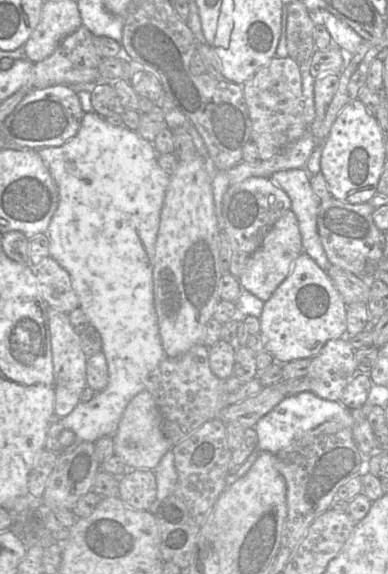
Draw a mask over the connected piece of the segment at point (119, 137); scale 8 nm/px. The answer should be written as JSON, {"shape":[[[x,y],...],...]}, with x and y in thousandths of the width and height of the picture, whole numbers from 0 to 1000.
{"shape":[[[258,136],[242,145],[204,145],[178,148],[198,160],[216,195],[216,202],[211,206],[201,230],[191,235],[191,239],[152,256],[113,256],[103,260],[88,260],[95,261],[106,277],[131,300],[152,333],[149,361],[131,382],[119,406],[126,413],[126,444],[178,476],[186,500],[204,519],[204,535],[219,544],[229,556],[232,566],[240,568],[260,585],[263,611],[273,622],[281,648],[281,666],[265,681],[250,683],[245,690],[227,700],[204,700],[180,721],[160,728],[165,746],[186,749],[196,758],[196,765],[180,777],[157,784],[155,789],[186,787],[214,768],[245,772],[255,763],[265,760],[291,761],[304,749],[304,740],[325,707],[356,685],[376,679],[376,667],[387,652],[428,620],[410,584],[405,551],[397,535],[394,474],[399,458],[402,416],[412,390],[412,369],[441,307],[425,301],[410,289],[405,279],[407,268],[397,258],[394,249],[379,246],[351,228],[343,228],[325,220],[291,220],[281,216],[265,204],[253,200],[247,195],[240,195],[235,162],[242,153],[250,148],[273,145],[294,150],[299,139],[304,138]]]}

